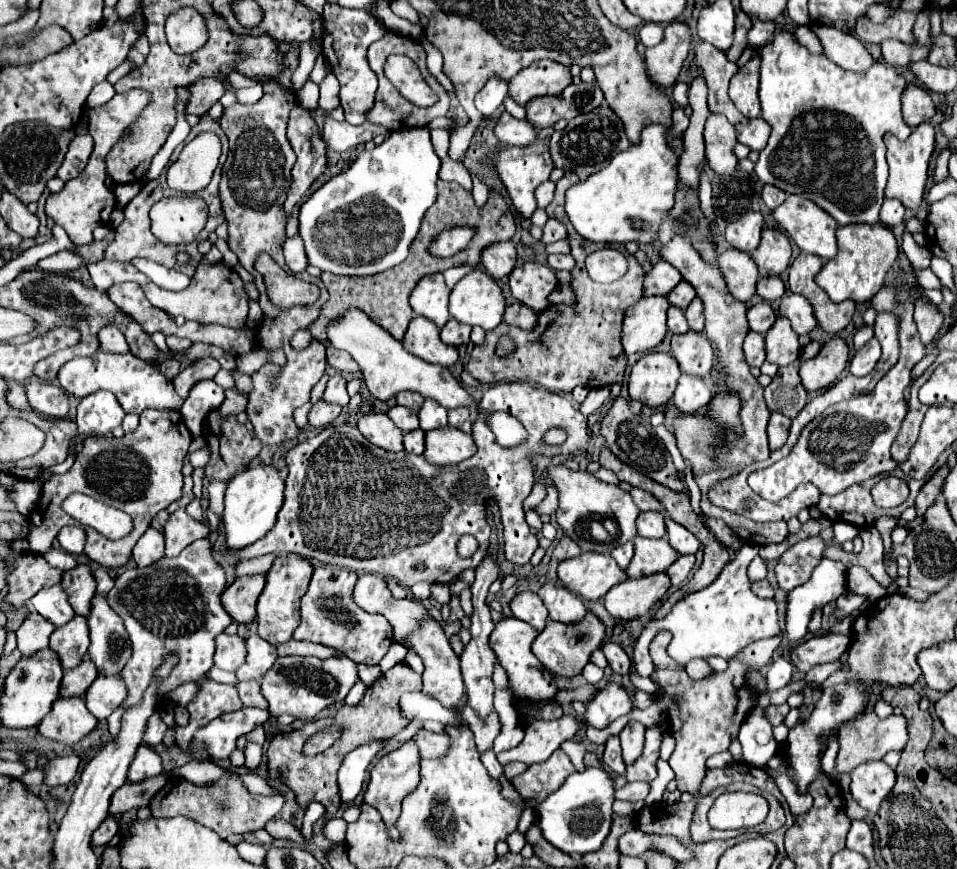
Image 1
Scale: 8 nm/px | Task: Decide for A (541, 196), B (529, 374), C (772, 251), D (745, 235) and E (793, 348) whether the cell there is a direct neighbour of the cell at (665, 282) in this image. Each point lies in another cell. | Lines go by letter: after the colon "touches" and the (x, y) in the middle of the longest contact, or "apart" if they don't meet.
A: apart
B: touches (642, 284)
C: apart
D: apart
E: apart

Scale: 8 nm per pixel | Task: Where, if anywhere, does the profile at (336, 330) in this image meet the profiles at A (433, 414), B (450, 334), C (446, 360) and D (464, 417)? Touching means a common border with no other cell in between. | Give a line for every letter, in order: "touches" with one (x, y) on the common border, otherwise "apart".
A: touches (437, 402)
B: apart
C: touches (422, 358)
D: touches (460, 406)

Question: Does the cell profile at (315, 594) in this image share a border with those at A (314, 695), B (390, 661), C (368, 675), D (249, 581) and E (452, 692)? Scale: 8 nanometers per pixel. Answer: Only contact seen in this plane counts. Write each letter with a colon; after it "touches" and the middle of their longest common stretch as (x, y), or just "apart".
A: touches (351, 659)
B: touches (385, 654)
C: touches (368, 665)
D: apart
E: touches (370, 611)

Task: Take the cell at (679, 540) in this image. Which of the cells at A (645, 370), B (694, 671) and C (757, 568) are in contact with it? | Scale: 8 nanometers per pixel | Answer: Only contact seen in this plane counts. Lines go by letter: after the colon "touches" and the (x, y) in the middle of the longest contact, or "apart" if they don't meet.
A: apart
B: apart
C: apart

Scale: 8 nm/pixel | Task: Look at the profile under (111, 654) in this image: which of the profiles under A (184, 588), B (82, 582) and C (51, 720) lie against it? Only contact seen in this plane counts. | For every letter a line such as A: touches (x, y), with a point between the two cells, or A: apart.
A: touches (124, 628)
B: touches (89, 604)
C: apart

